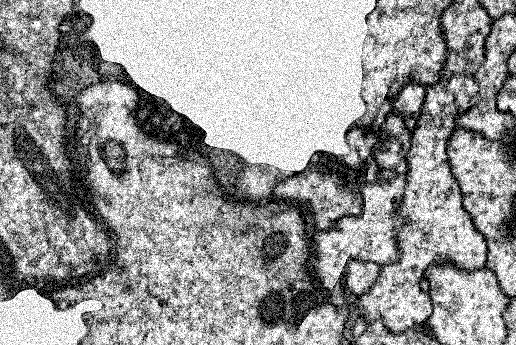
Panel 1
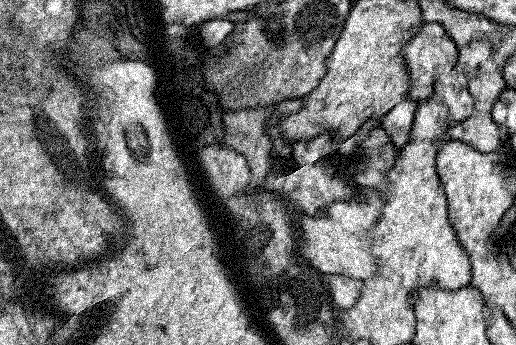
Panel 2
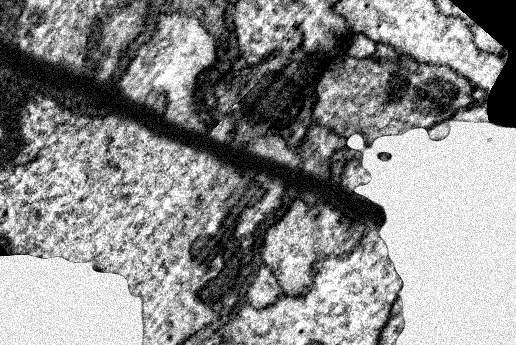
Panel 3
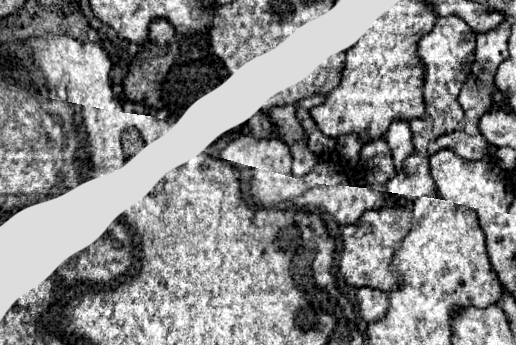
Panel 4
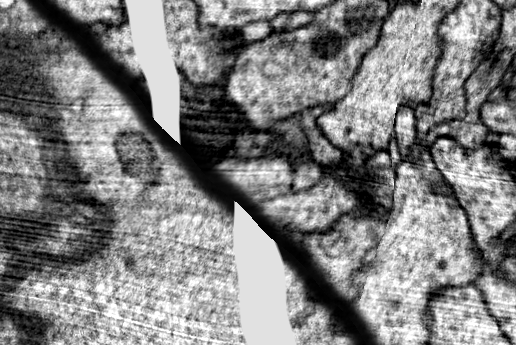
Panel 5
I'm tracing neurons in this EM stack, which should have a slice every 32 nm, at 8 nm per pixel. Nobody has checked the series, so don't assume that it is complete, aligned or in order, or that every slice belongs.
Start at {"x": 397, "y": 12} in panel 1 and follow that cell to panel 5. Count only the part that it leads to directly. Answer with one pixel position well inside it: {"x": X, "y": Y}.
{"x": 386, "y": 95}

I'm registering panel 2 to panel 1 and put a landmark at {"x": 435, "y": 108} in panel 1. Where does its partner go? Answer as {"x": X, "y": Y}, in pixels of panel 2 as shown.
{"x": 428, "y": 122}

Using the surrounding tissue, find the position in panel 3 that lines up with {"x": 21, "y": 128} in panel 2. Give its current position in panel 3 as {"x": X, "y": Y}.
{"x": 81, "y": 16}

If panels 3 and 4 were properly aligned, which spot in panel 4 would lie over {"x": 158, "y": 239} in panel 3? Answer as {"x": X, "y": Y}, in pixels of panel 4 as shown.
{"x": 265, "y": 339}

